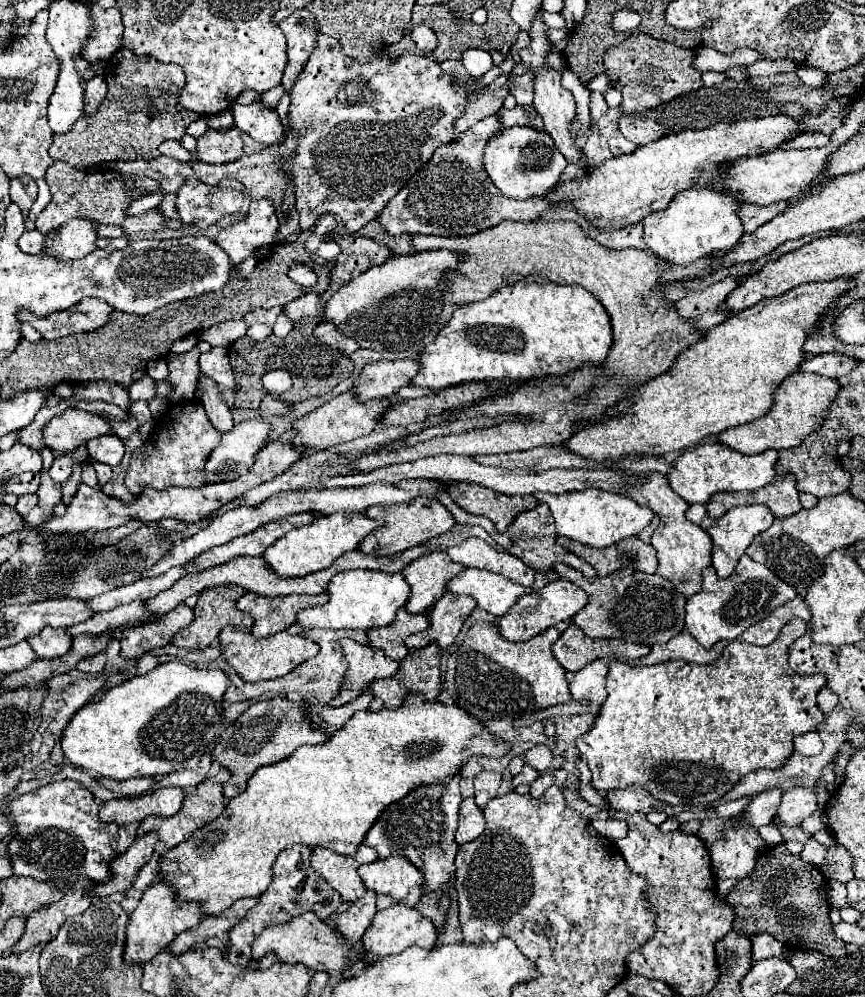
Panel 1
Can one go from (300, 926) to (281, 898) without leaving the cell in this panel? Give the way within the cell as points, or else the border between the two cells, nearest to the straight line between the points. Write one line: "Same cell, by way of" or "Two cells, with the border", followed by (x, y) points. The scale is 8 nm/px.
Two cells, with the border (252, 960), (251, 947), (253, 941), (267, 927), (288, 923), (291, 919), (308, 912), (315, 913), (321, 921), (329, 922)

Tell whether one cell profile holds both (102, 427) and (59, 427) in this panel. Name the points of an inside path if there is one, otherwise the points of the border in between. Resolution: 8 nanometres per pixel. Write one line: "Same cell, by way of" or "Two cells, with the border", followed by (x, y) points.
Same cell, by way of (81, 423)

